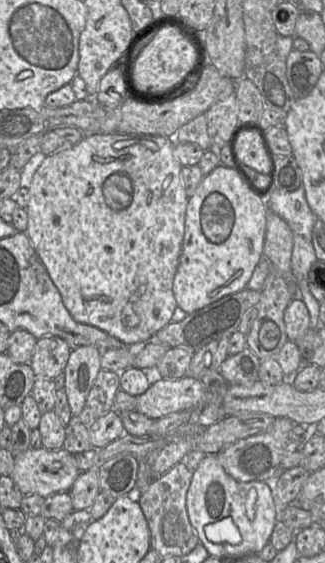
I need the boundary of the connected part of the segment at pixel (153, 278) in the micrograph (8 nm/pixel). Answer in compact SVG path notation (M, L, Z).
M149 134L86 135L75 145L42 157L28 187L28 201L25 208L28 224L25 234L60 292L64 306L76 322L97 327L120 340L126 347L140 347L151 341L158 331L171 322L177 307L173 280L181 254L189 197L183 186L181 178L183 166L176 158L175 143L173 138Z

